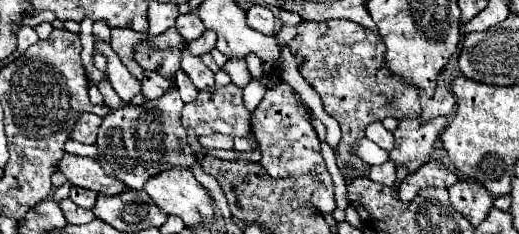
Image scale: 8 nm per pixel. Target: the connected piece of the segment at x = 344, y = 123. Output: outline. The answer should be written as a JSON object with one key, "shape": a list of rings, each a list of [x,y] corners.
{"shape":[[[301,21],[297,35],[289,41],[289,49],[301,57],[301,75],[321,95],[325,111],[341,125],[343,137],[335,151],[339,169],[343,173],[355,171],[357,175],[369,175],[371,165],[363,165],[363,161],[359,161],[359,157],[355,157],[347,145],[355,145],[359,139],[363,139],[365,127],[373,121],[383,121],[385,117],[419,117],[419,91],[415,85],[399,81],[399,77],[385,67],[387,49],[379,33],[363,29],[353,21]]]}

